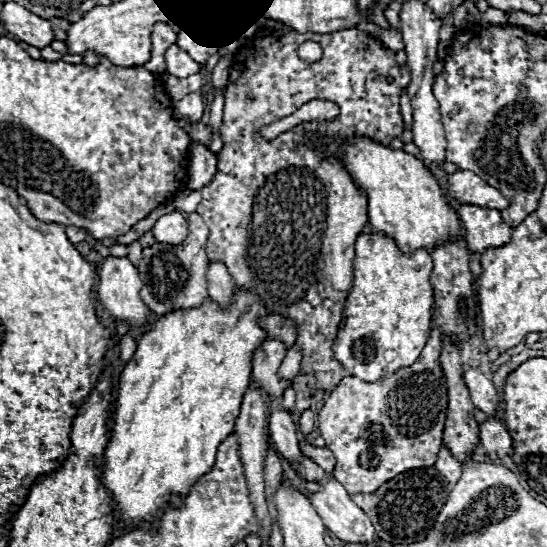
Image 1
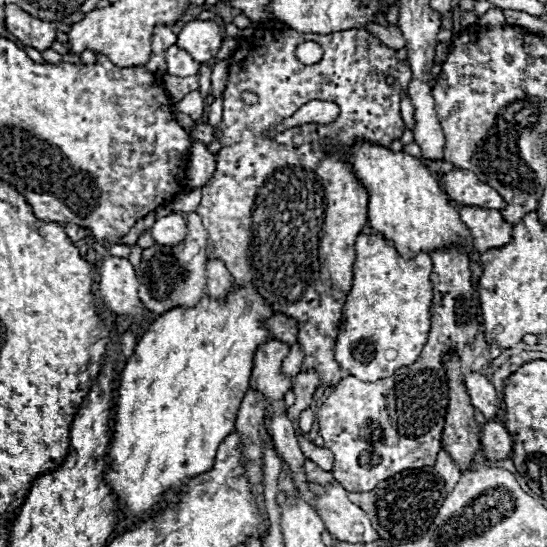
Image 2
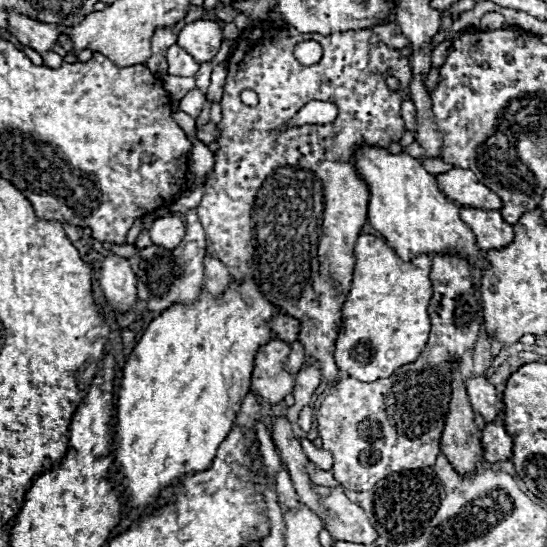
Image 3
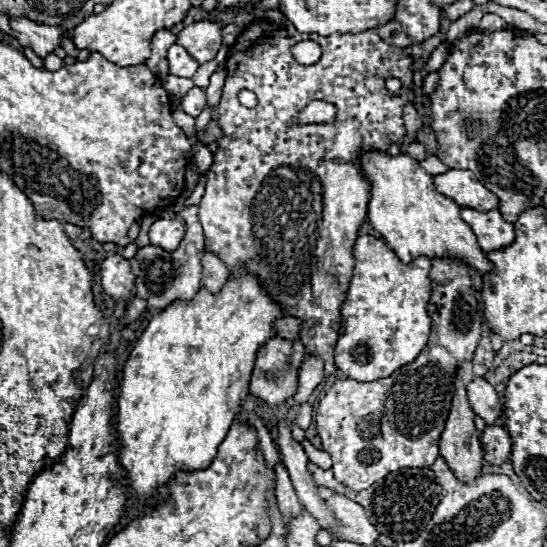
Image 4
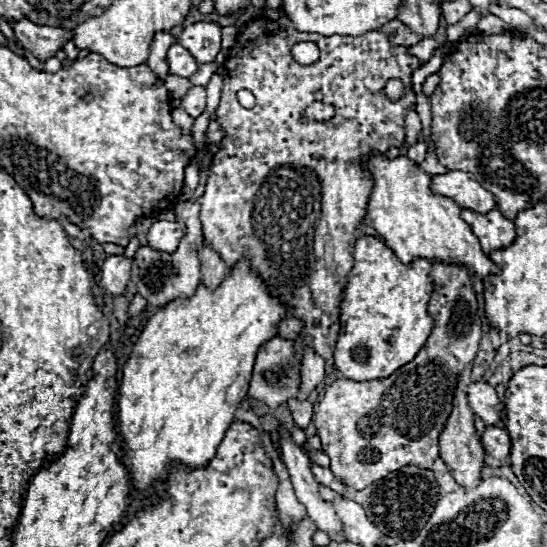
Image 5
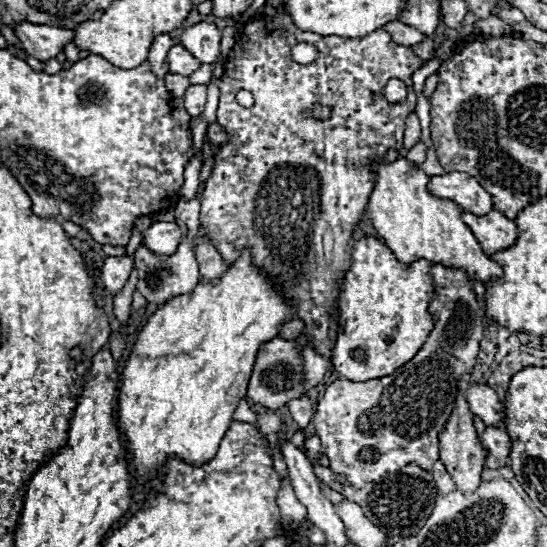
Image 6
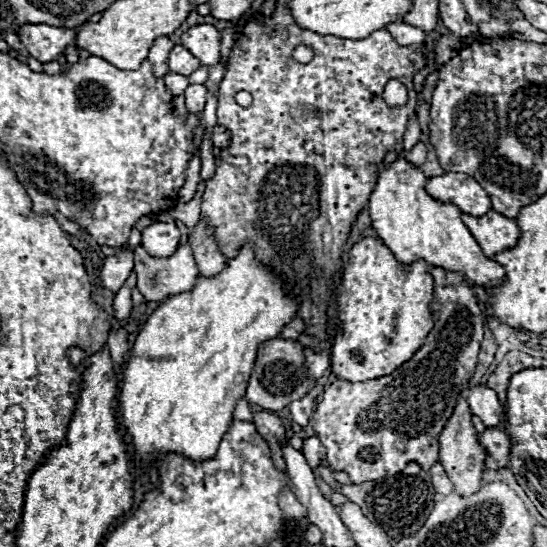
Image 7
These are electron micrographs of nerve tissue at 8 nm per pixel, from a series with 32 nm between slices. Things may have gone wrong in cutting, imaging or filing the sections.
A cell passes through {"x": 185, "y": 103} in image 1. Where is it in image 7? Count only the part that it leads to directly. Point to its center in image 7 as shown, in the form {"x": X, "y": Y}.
{"x": 196, "y": 95}

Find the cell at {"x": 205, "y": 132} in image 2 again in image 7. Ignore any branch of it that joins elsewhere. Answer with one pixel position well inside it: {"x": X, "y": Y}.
{"x": 221, "y": 138}

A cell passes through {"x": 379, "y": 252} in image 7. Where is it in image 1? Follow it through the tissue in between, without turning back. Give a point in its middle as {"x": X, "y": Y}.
{"x": 387, "y": 316}

